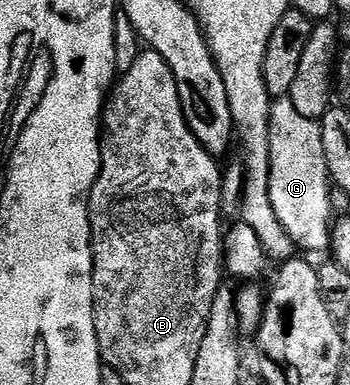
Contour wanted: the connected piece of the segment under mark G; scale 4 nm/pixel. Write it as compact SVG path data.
M277 98L272 107L272 123L276 134L272 140L272 179L270 197L284 230L304 249L320 253L334 241L332 225L333 182L324 185L327 157L320 157L320 145L325 145L324 132L317 120L298 113L292 99Z

